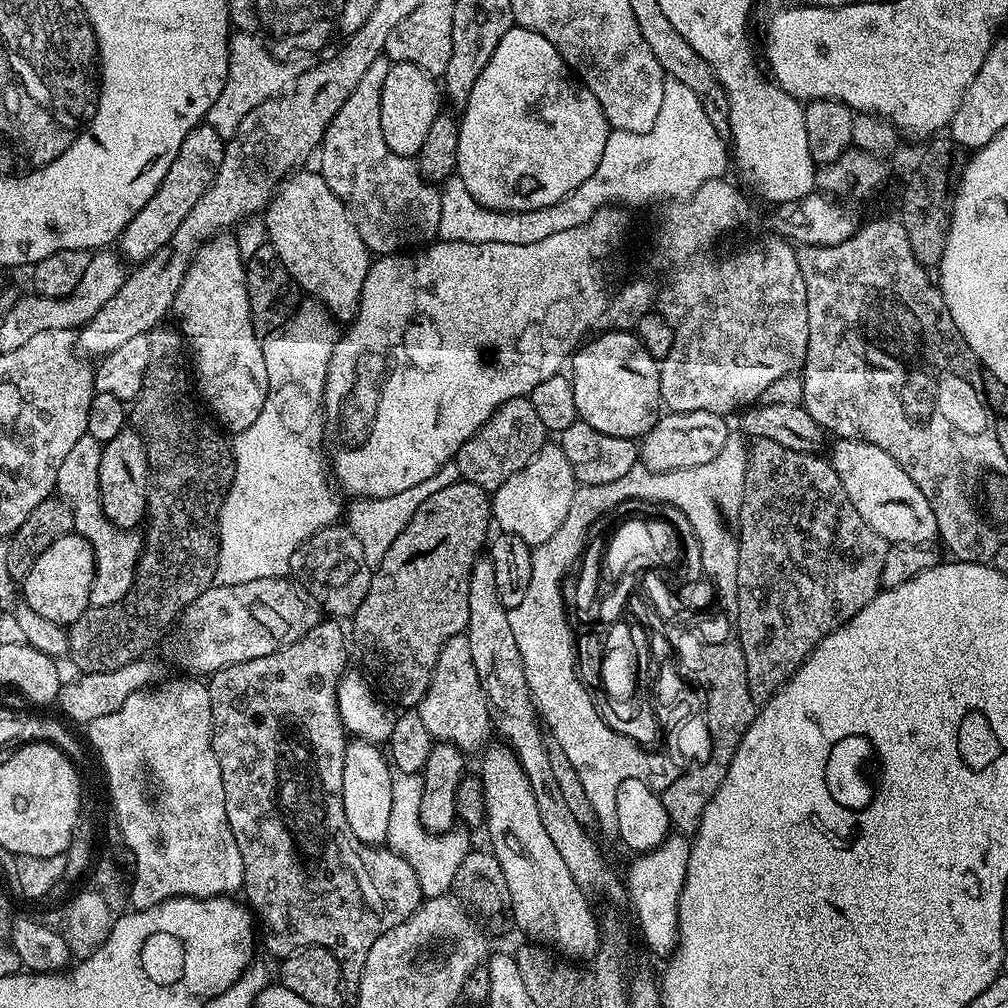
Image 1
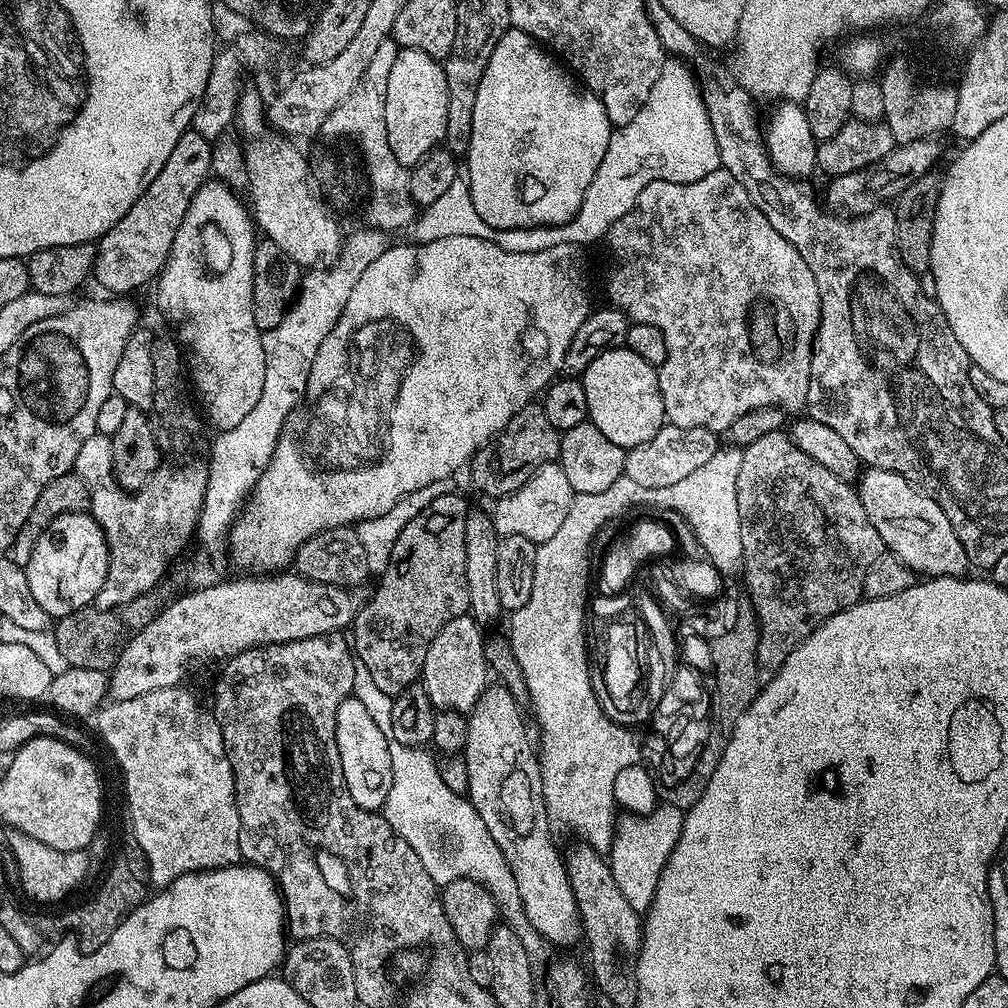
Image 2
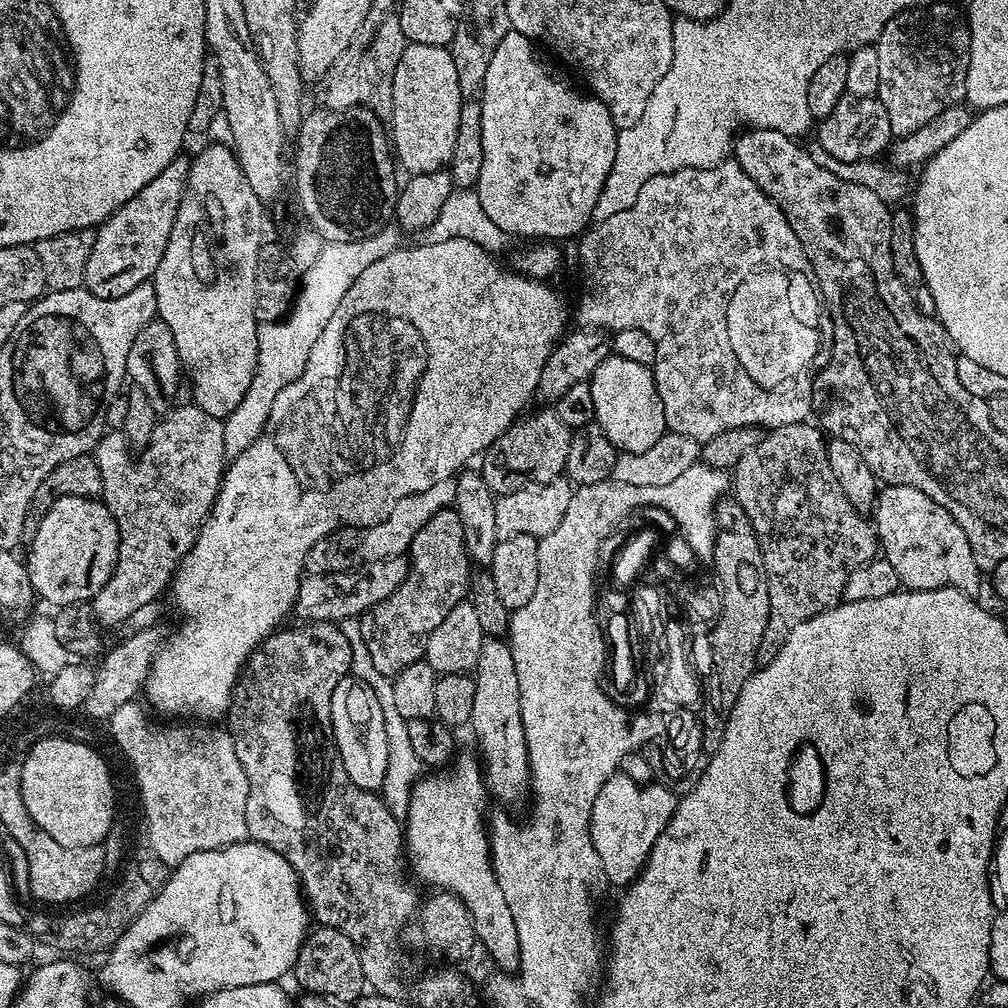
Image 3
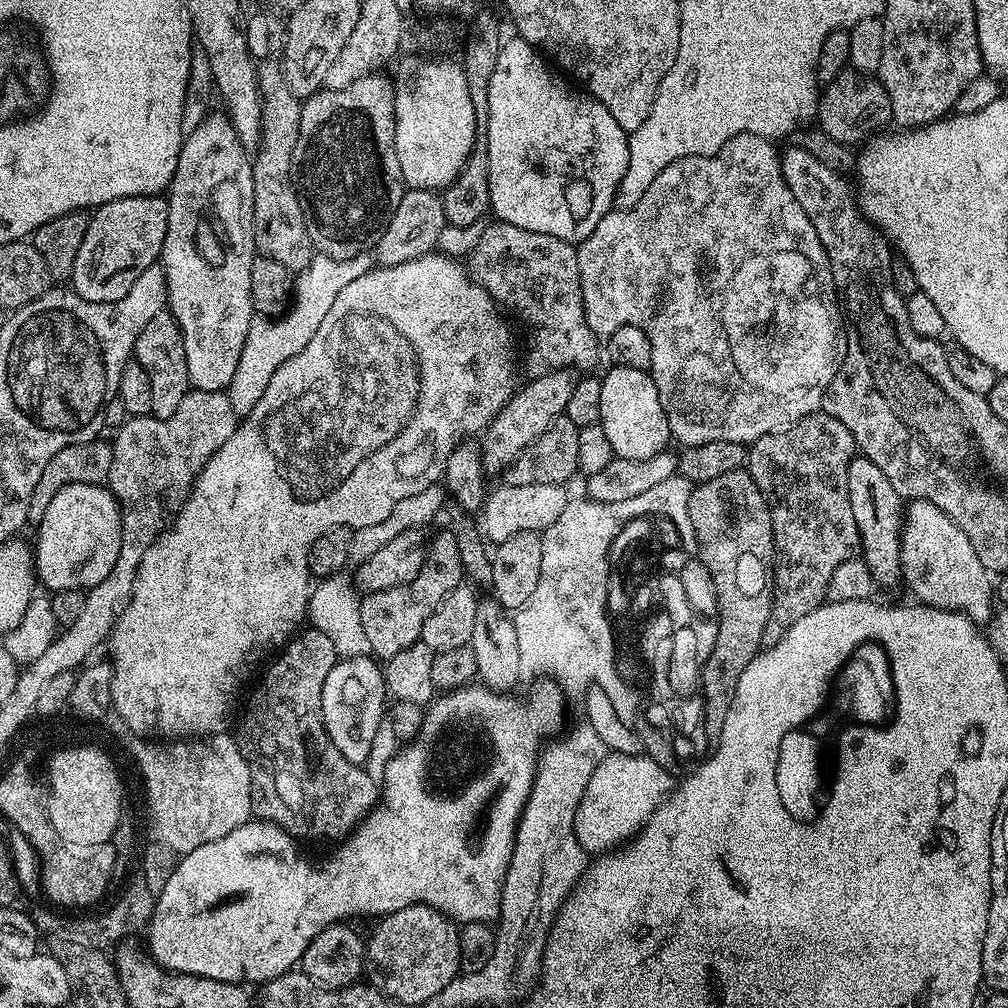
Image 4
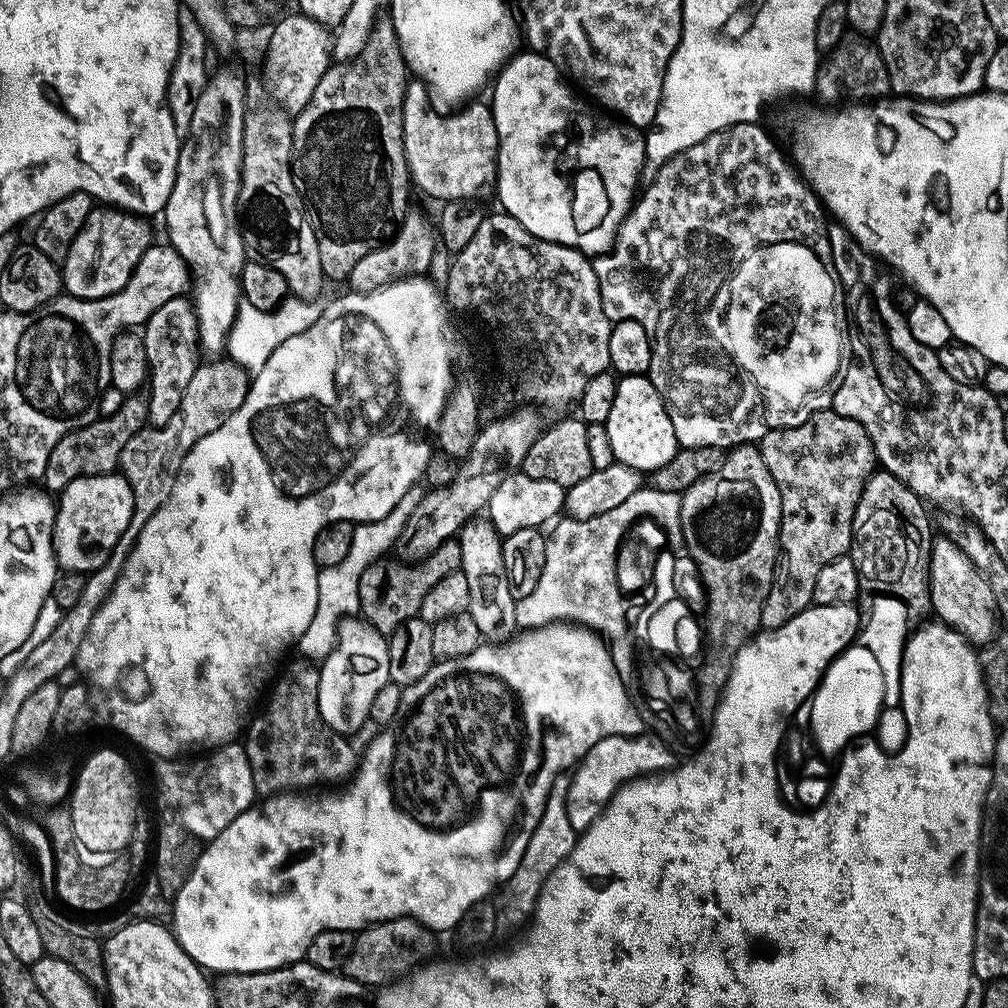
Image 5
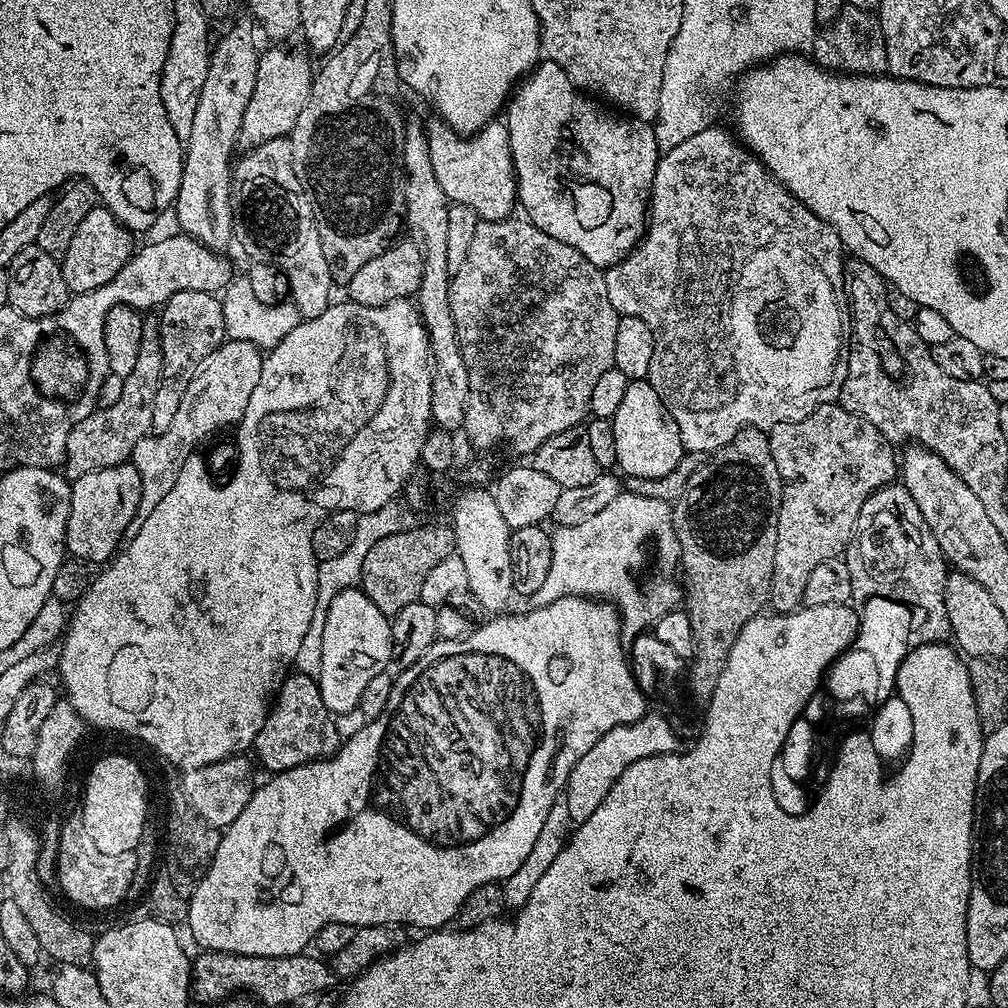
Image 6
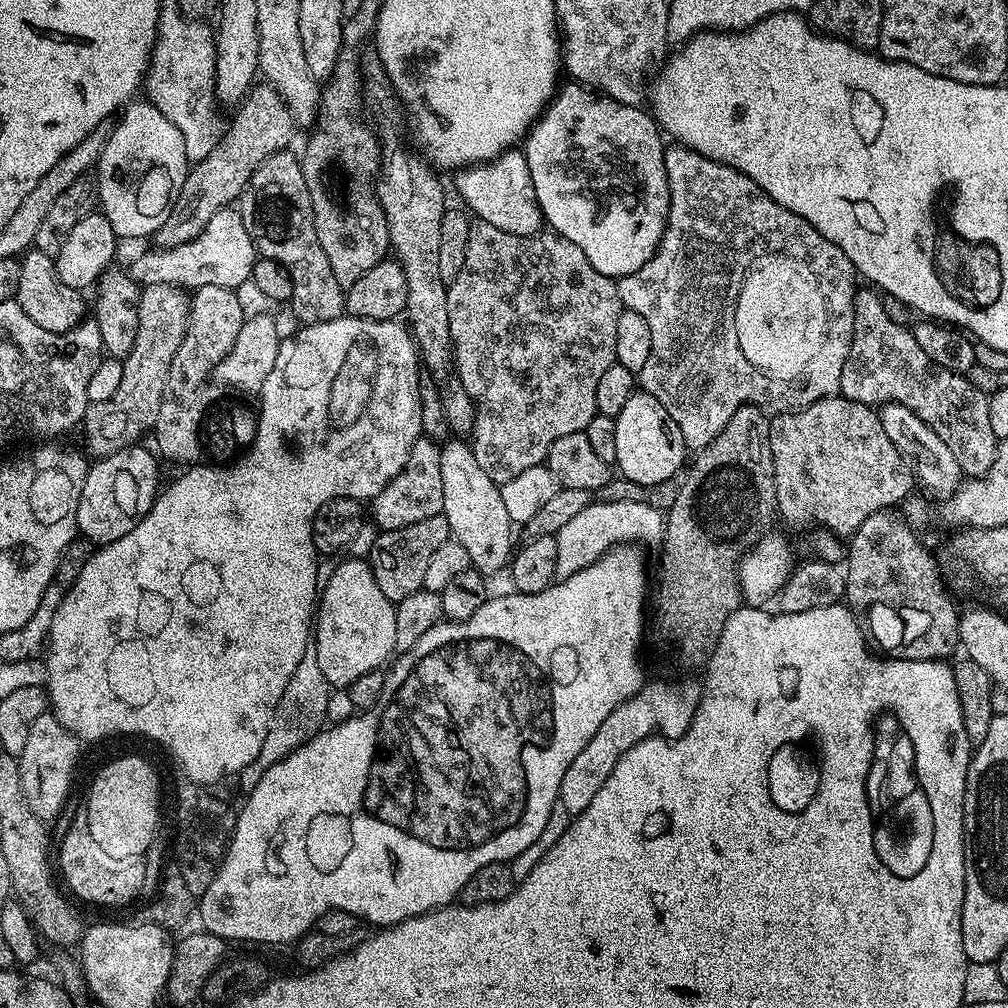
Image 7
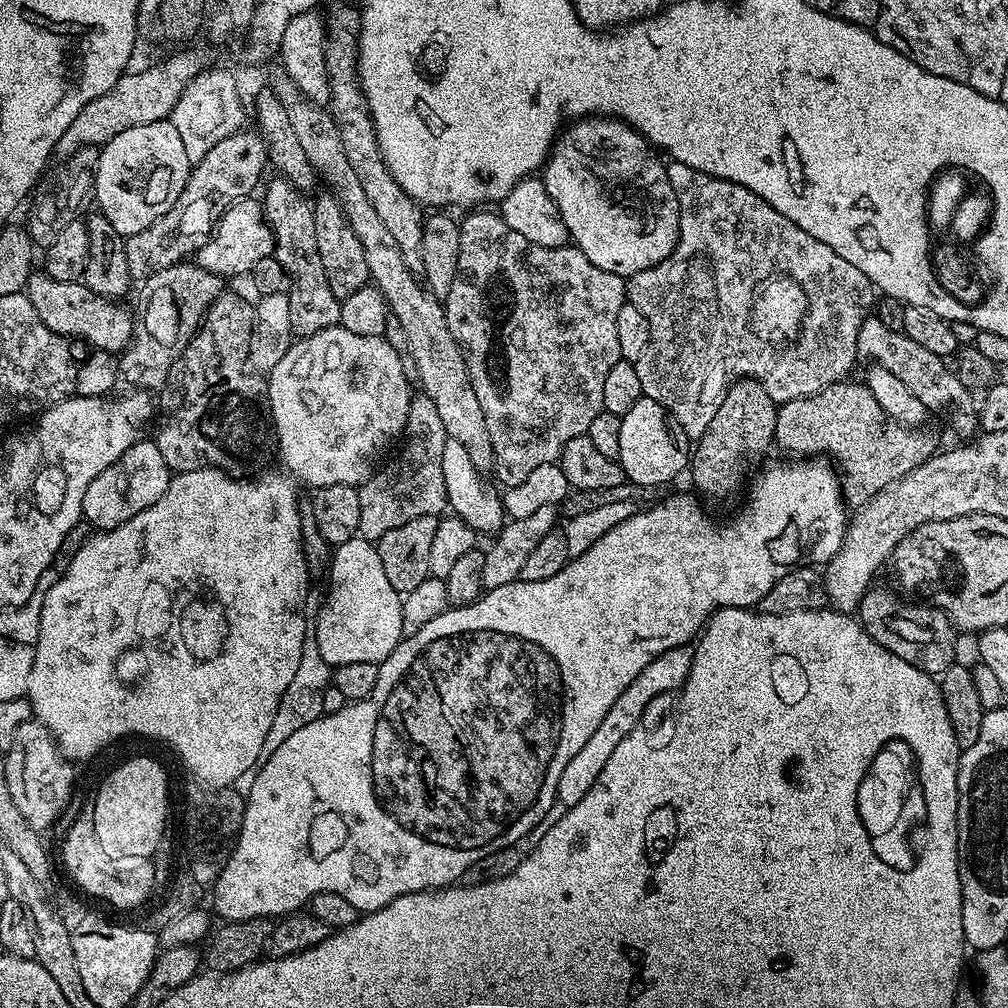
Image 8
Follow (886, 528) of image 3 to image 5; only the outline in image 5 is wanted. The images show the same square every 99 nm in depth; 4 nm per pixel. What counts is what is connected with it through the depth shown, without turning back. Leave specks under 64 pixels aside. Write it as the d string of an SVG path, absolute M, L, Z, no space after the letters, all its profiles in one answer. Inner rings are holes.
M951 538L933 539L928 566L929 598L937 621L943 622L970 641L974 646L992 643L998 635L998 613L994 590L976 563Z

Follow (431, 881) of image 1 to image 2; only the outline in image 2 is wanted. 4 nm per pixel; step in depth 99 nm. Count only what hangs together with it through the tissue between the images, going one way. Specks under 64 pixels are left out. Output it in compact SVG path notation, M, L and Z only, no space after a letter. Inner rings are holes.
M395 742L389 743L388 749L392 777L382 814L386 822L390 822L394 834L414 849L422 866L426 866L426 874L434 878L437 886L465 878L481 884L494 898L499 915L508 919L505 920L507 927L513 928L518 938L522 938L522 946L526 946L530 954L536 954L542 941L526 918L514 874L502 850L498 850L498 842L490 838L482 814L474 810L467 796L454 794L454 790L449 790L446 782L442 782L437 757L431 751L428 753L424 748L411 748Z

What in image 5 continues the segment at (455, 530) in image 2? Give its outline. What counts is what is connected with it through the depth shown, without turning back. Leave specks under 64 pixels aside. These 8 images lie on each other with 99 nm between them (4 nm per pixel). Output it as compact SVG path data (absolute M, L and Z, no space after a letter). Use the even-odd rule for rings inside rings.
M453 538L442 542L425 560L371 564L362 574L362 582L358 586L359 611L368 623L376 627L377 632L390 634L398 630L398 626L402 626L411 616L419 613L422 598L426 598L426 594L430 594L430 590L434 590L434 586L438 586L438 582L442 582L446 574L460 571L461 558L459 539Z

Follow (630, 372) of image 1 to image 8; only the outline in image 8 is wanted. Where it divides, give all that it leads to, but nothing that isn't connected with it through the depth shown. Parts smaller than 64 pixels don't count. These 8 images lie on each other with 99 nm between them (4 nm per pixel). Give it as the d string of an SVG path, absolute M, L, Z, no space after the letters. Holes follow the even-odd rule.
M643 395L620 417L622 435L618 450L620 465L629 481L646 487L664 486L690 464L690 441L678 422L654 398Z

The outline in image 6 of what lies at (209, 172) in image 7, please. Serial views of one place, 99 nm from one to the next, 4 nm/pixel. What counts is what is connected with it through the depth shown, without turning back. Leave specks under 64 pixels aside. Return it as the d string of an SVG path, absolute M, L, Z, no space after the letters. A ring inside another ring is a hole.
M288 46L268 47L272 48L259 53L254 94L250 94L250 102L246 102L246 114L242 114L238 144L244 150L256 148L262 142L270 142L270 138L288 136L294 122L298 122L298 114L302 114L302 106L306 106L306 98L310 94L314 64L308 61L309 53L299 52L296 48L284 48Z

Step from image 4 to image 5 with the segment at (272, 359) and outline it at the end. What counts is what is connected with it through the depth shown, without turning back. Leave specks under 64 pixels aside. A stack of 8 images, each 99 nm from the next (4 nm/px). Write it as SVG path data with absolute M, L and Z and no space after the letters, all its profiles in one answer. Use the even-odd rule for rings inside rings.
M290 294L273 312L267 312L258 310L258 306L250 306L248 300L241 299L240 309L234 318L234 326L228 335L227 355L241 364L245 372L249 374L260 372L262 366L266 366L266 358L270 358L270 354L274 354L274 350L278 350L282 342L314 326L314 322L321 313L321 309L315 308L316 306L311 300L304 300L301 296Z

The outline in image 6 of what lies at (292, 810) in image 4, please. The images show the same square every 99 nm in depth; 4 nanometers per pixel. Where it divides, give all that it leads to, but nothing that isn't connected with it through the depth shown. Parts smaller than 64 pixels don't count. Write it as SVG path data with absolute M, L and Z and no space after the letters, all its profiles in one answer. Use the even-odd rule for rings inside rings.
M299 670L293 671L291 674L285 676L284 680L280 683L280 689L276 691L274 694L274 699L268 710L268 717L266 718L266 722L262 726L262 730L258 730L256 732L256 743L254 745L254 753L256 752L255 759L258 761L260 759L260 764L265 768L265 773L275 774L278 772L285 772L286 770L290 770L294 766L302 766L303 764L308 764L311 760L323 760L325 756L333 756L337 750L339 750L342 743L342 735L340 736L340 732L336 729L336 724L334 721L333 713L329 712L328 707L326 706L326 702L322 702L322 690L320 689L320 685L318 683L317 677L307 676L306 674L302 674Z

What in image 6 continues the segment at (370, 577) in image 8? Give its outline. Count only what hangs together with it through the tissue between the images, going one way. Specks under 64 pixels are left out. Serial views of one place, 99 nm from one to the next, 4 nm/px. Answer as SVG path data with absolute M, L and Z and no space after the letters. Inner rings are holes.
M353 586L351 588L341 588L332 596L332 601L328 607L328 613L324 619L322 626L322 658L320 659L321 673L318 677L318 683L322 690L322 702L326 702L329 712L339 714L339 712L353 712L355 713L360 706L360 699L362 698L362 690L366 690L366 682L370 682L370 678L374 678L374 674L382 674L389 667L392 659L392 625L389 617L382 614L382 610L378 610L378 606L374 606L374 602L370 602L370 598L364 592L363 588Z

